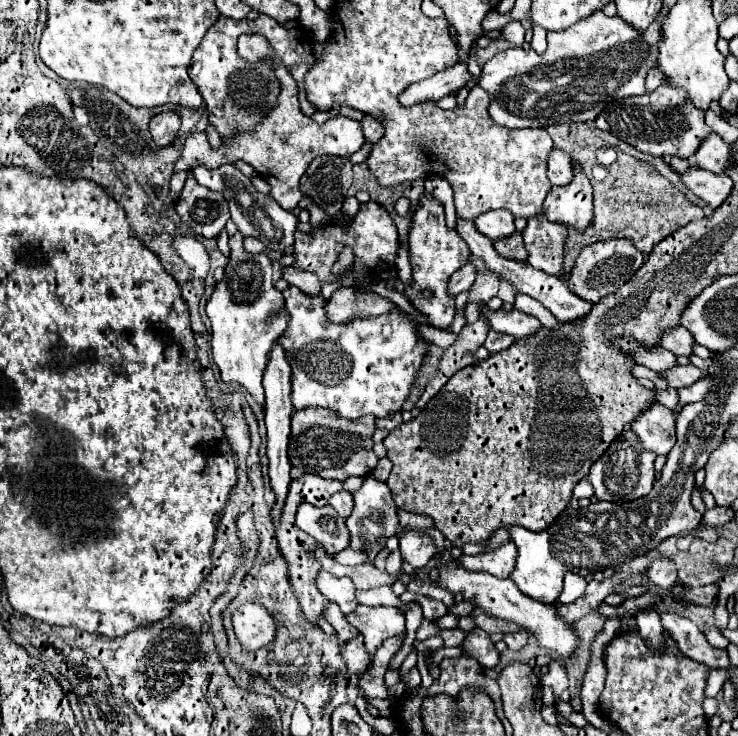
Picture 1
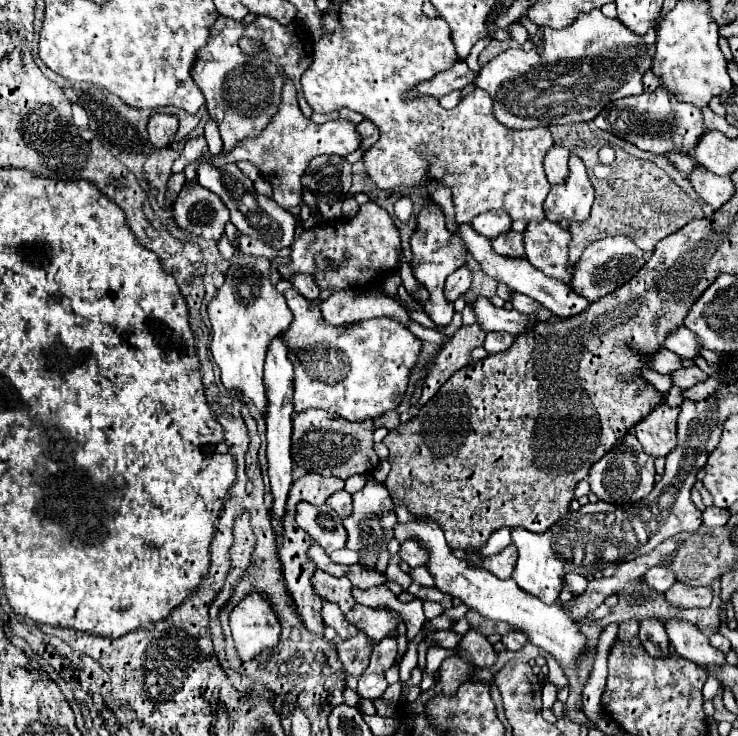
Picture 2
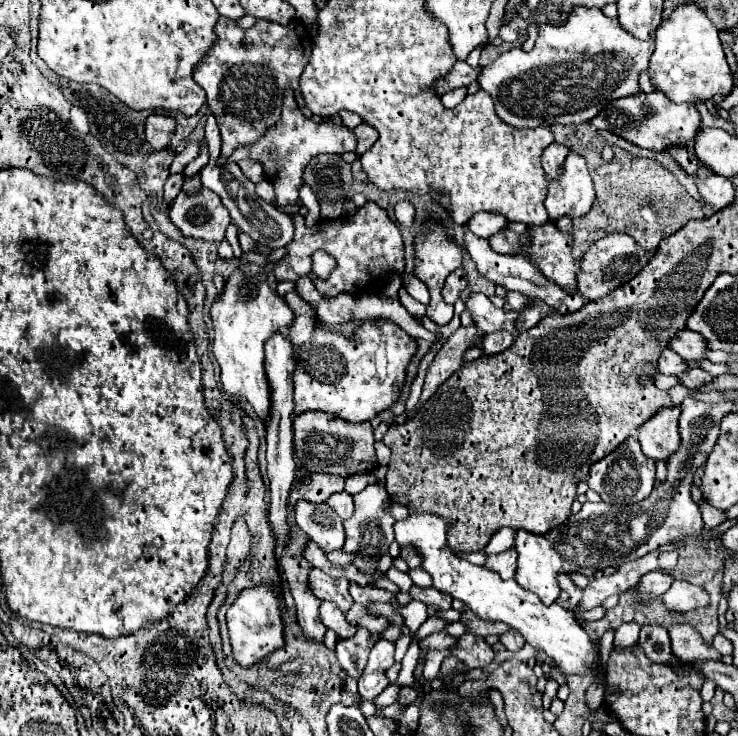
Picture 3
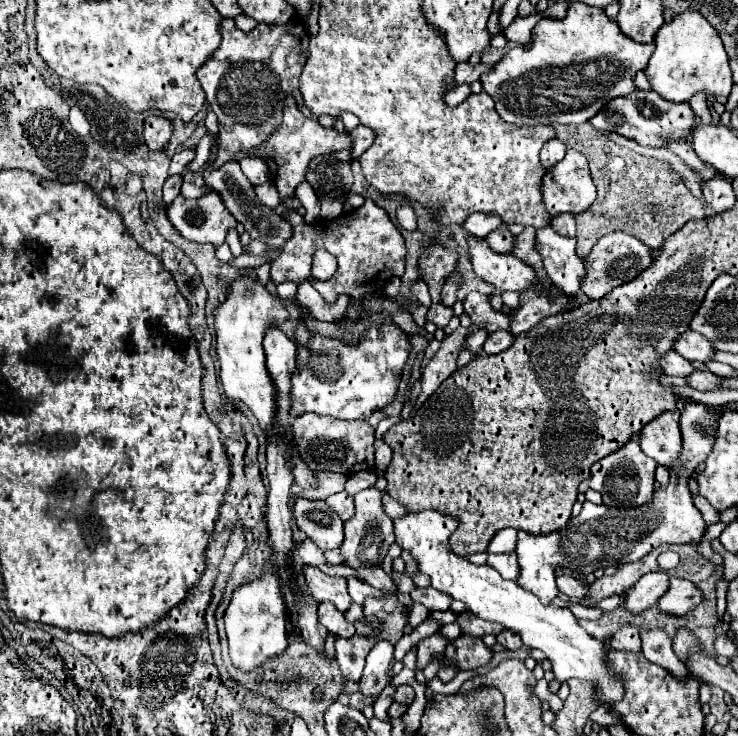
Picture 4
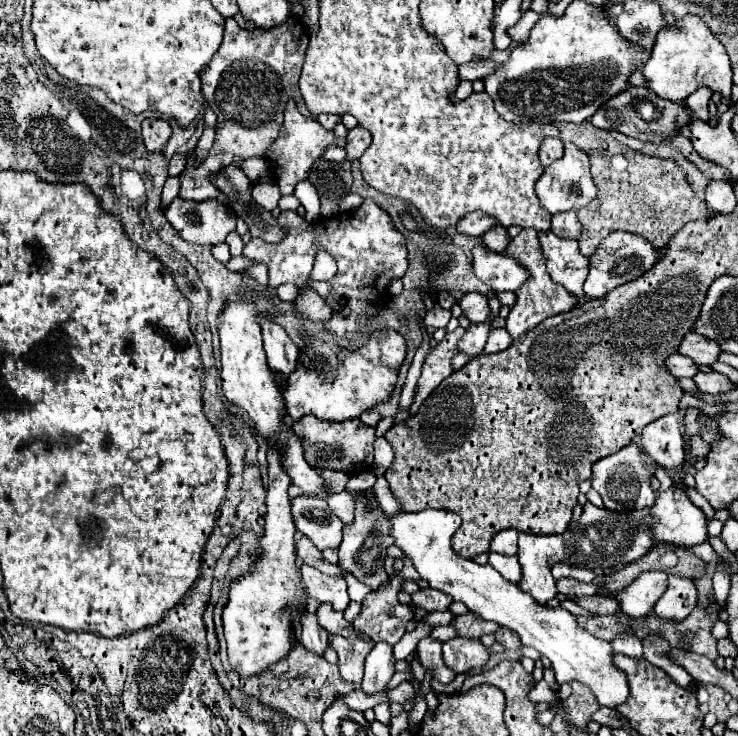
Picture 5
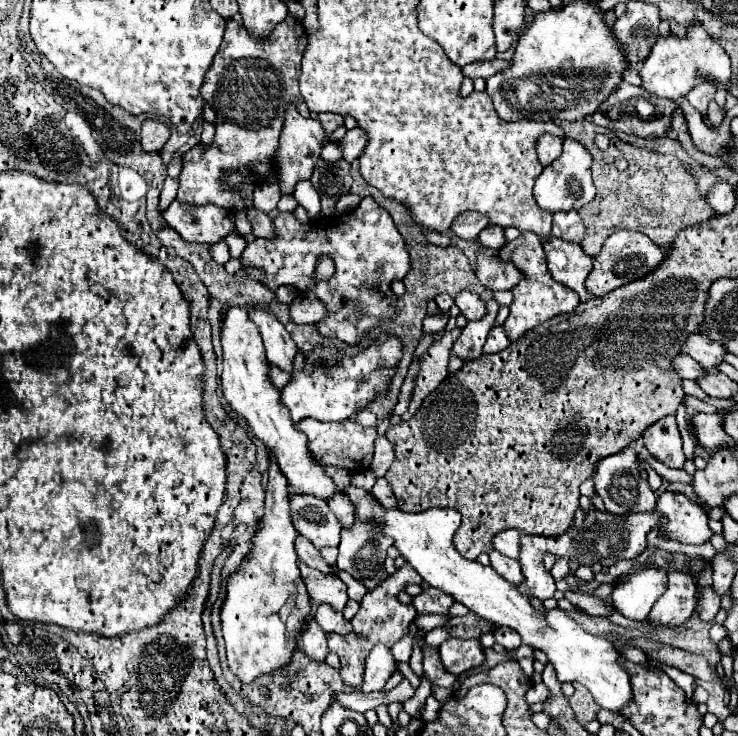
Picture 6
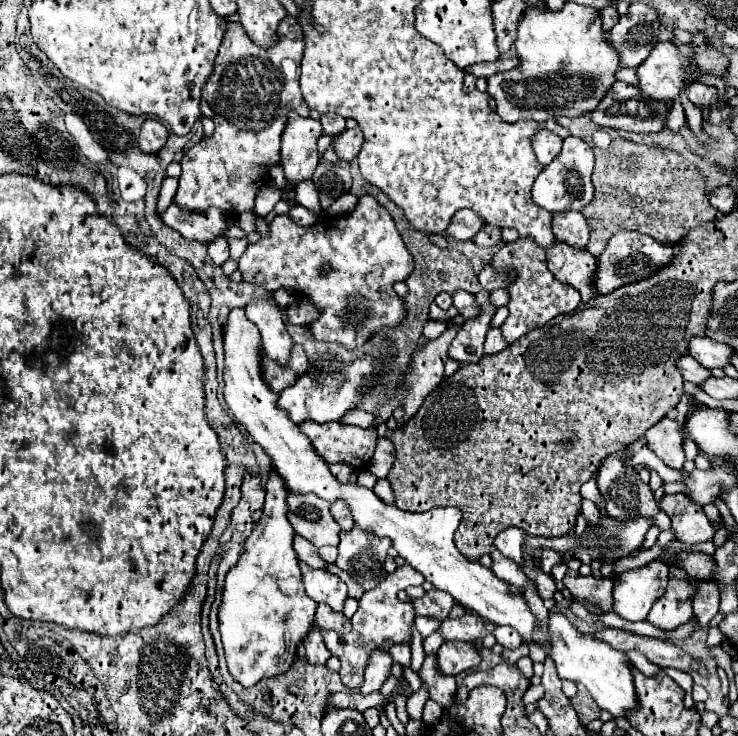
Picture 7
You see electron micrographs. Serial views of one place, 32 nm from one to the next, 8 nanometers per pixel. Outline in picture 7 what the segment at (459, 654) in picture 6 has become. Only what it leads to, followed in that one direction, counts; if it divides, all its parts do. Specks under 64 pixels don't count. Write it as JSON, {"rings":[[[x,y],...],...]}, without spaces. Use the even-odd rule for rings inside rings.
{"rings":[[[444,642],[436,652],[436,670],[442,676],[460,674],[468,668],[476,668],[480,664],[480,654],[472,646],[472,642]]]}

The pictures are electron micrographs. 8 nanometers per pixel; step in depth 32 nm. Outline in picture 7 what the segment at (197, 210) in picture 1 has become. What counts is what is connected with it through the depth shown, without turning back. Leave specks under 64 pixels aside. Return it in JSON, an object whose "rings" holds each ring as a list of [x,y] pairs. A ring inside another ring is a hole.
{"rings":[[[170,204],[168,210],[160,214],[160,218],[166,226],[180,232],[186,240],[198,242],[210,242],[230,226],[226,214],[216,208],[208,208],[206,212],[186,212],[176,204]]]}

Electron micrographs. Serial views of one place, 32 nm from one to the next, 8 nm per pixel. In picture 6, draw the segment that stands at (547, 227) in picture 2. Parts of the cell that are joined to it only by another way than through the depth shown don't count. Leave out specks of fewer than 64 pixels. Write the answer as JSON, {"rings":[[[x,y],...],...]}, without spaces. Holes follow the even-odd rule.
{"rings":[[[552,236],[550,242],[544,244],[548,272],[552,278],[580,294],[580,300],[588,300],[590,292],[584,290],[584,282],[592,272],[592,256],[588,256],[580,246],[572,242],[564,242]]]}

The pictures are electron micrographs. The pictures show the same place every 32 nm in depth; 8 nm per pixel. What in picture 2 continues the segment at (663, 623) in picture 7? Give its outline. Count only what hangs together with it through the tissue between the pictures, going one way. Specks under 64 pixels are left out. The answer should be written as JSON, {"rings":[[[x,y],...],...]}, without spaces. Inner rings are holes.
{"rings":[[[674,582],[672,588],[664,594],[666,602],[674,608],[696,608],[696,606],[710,606],[712,590],[710,588],[696,588],[684,582]]]}

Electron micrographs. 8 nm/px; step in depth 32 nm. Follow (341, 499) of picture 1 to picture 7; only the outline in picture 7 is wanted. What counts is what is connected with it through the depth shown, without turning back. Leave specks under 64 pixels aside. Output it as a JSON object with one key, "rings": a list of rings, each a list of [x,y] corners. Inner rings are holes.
{"rings":[[[342,500],[334,502],[334,504],[330,506],[330,512],[332,512],[332,518],[334,518],[334,520],[340,524],[340,528],[342,528],[344,532],[352,530],[352,526],[354,526],[354,520],[352,520],[352,516],[350,516],[350,510],[348,510],[348,506],[346,506]]]}

